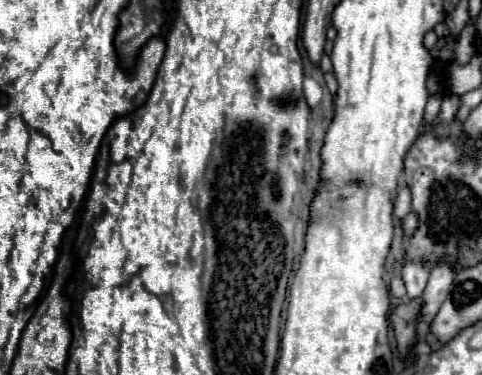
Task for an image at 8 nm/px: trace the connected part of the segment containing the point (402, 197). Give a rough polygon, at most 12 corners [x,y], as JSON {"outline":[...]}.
{"outline":[[401,186],[395,198],[395,216],[411,210],[411,190]]}

